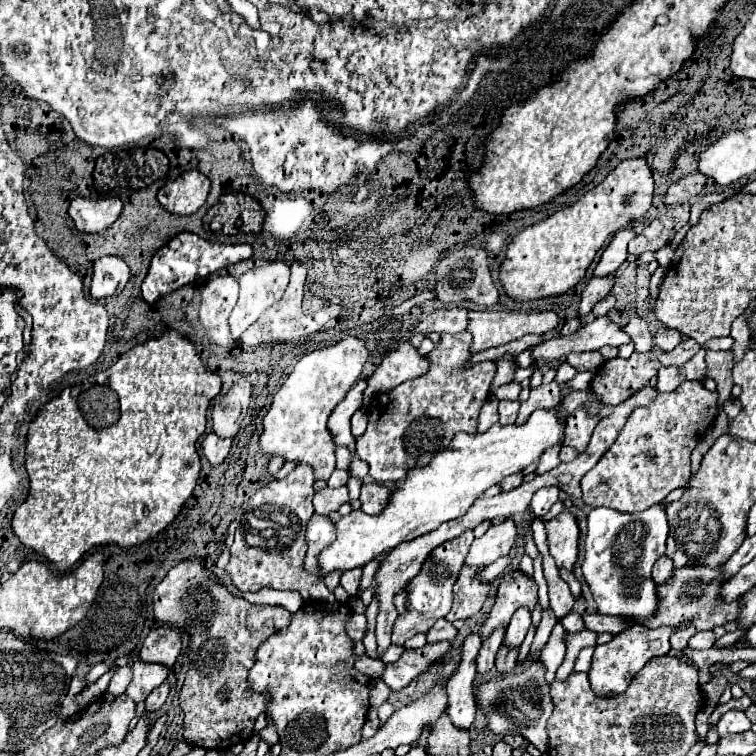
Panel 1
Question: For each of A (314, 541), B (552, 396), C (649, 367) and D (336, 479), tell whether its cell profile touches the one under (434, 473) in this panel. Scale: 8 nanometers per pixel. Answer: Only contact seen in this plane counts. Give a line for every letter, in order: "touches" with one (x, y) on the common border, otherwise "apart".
A: touches (324, 549)
B: touches (538, 409)
C: touches (599, 396)
D: apart

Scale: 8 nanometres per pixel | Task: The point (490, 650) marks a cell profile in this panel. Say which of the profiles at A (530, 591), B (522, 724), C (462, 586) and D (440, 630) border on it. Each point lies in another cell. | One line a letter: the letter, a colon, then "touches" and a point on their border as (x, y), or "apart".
A: touches (493, 631)
B: touches (484, 680)
C: apart
D: apart

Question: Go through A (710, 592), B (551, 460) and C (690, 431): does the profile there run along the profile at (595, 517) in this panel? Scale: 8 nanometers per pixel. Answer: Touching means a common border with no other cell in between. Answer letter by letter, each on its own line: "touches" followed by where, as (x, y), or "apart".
A: touches (658, 604)
B: apart
C: touches (623, 511)

